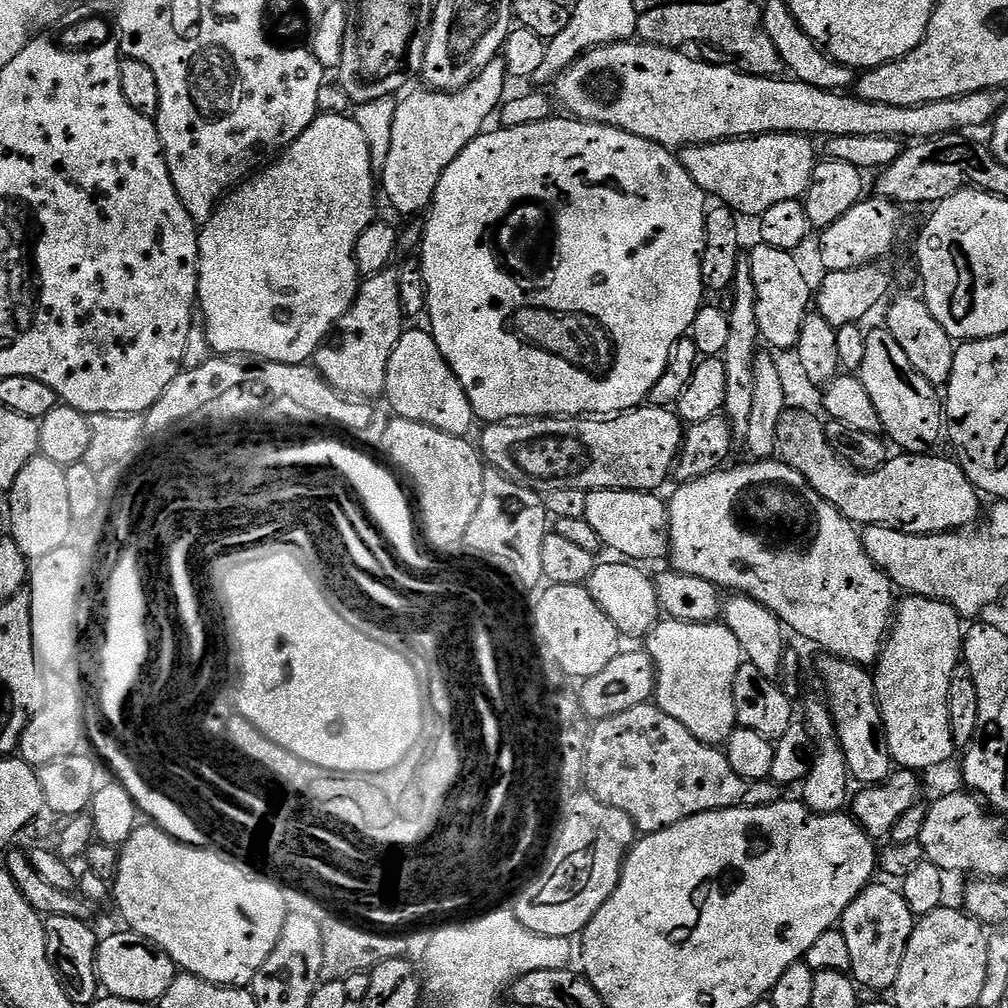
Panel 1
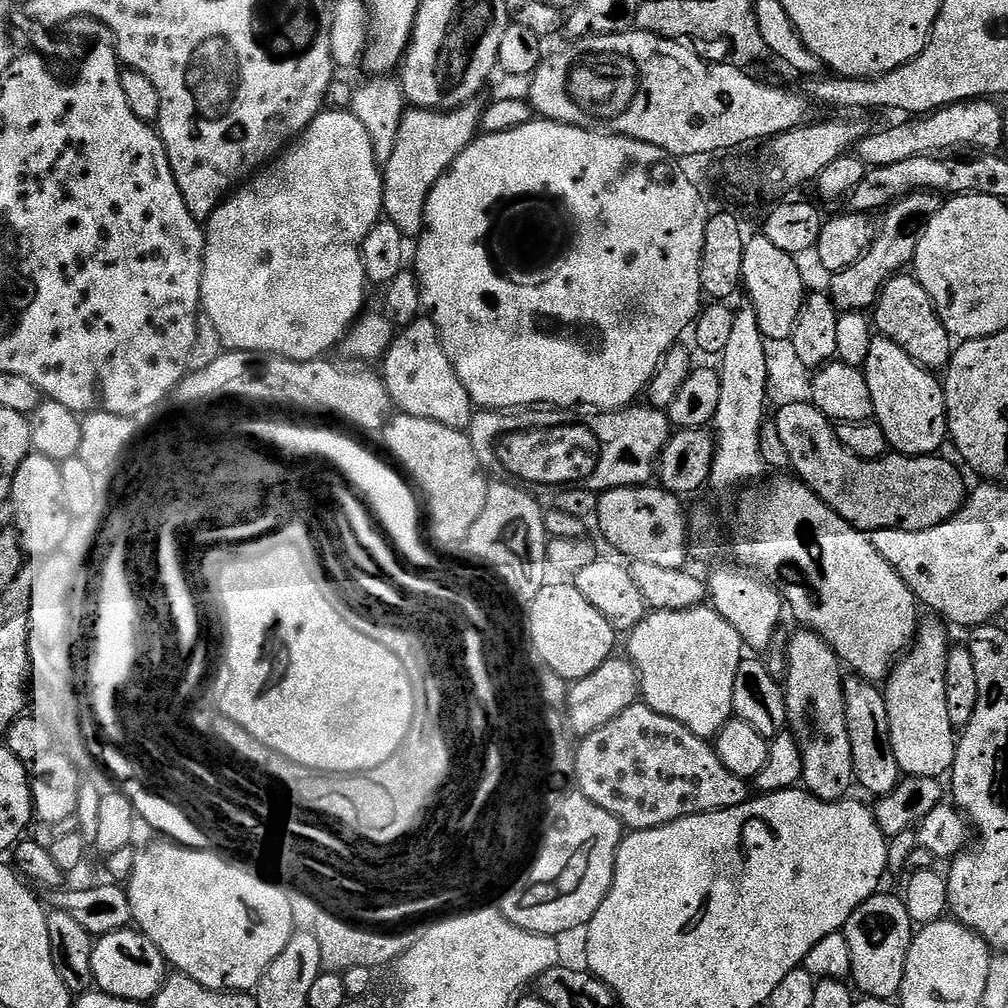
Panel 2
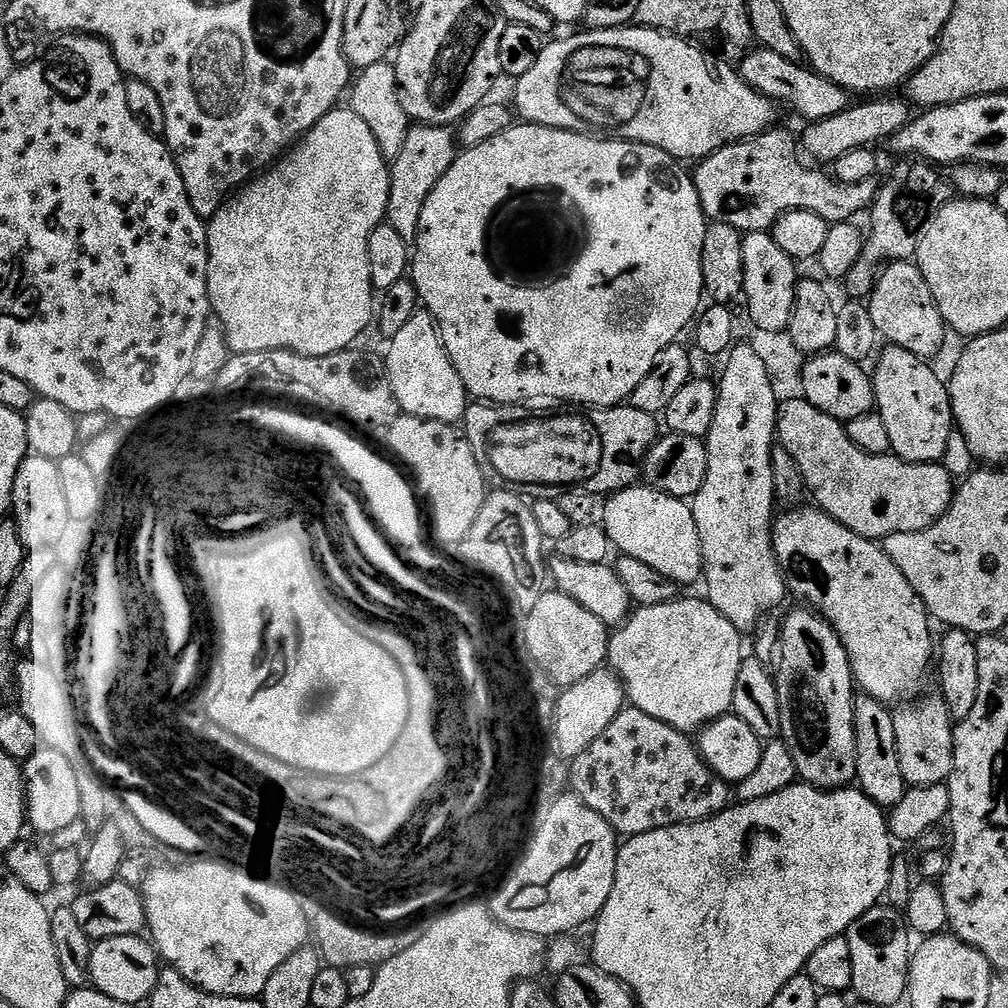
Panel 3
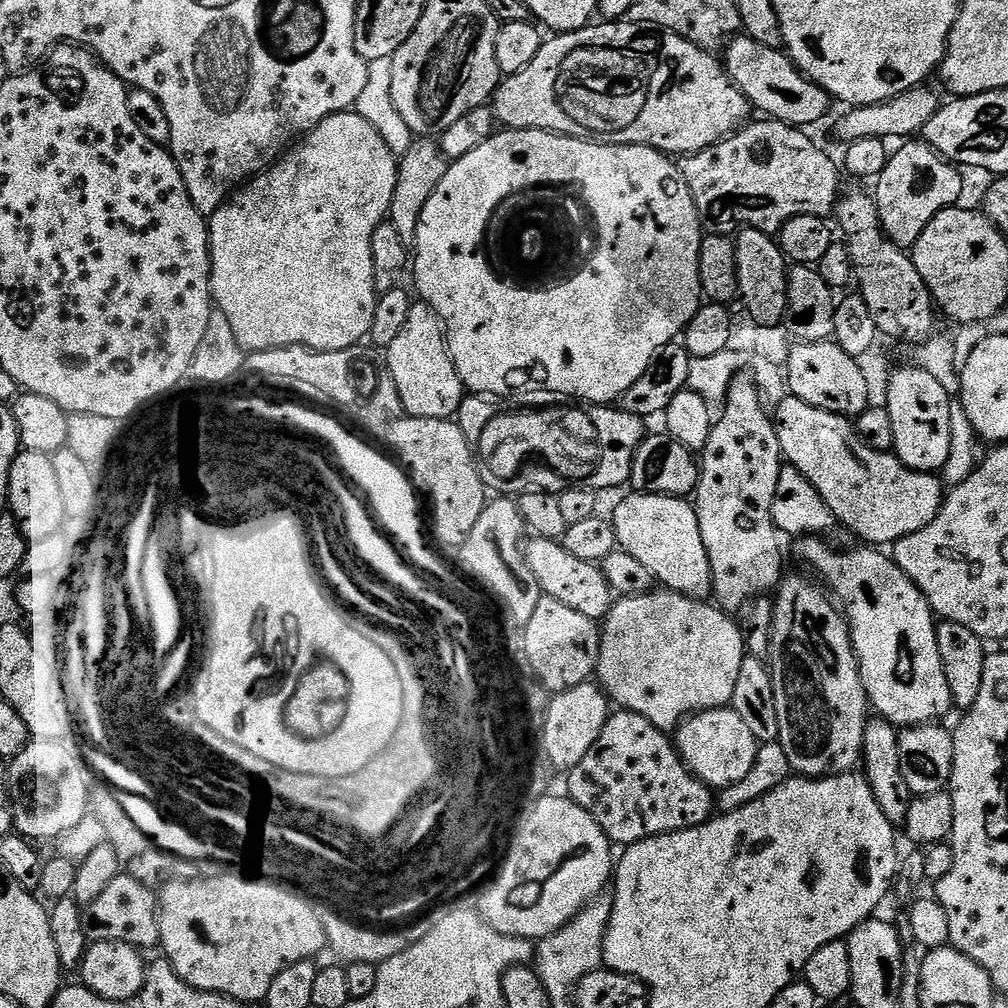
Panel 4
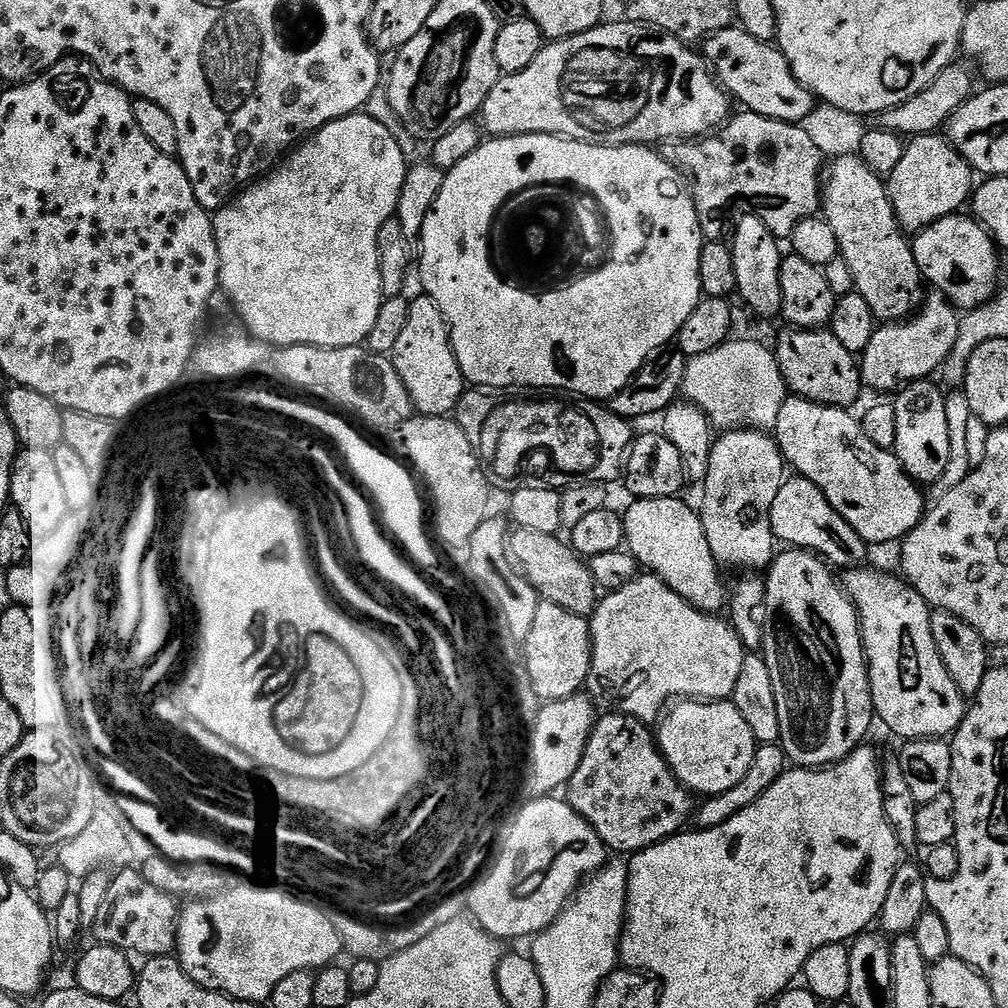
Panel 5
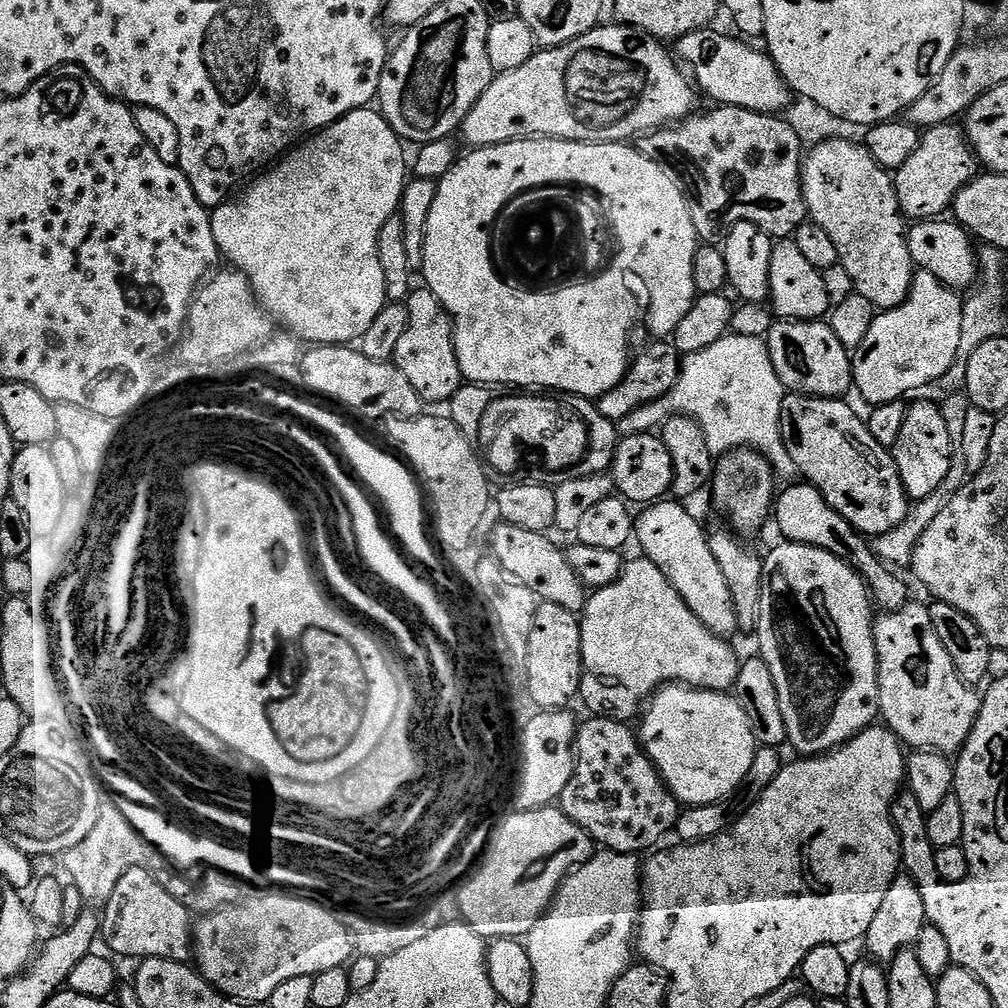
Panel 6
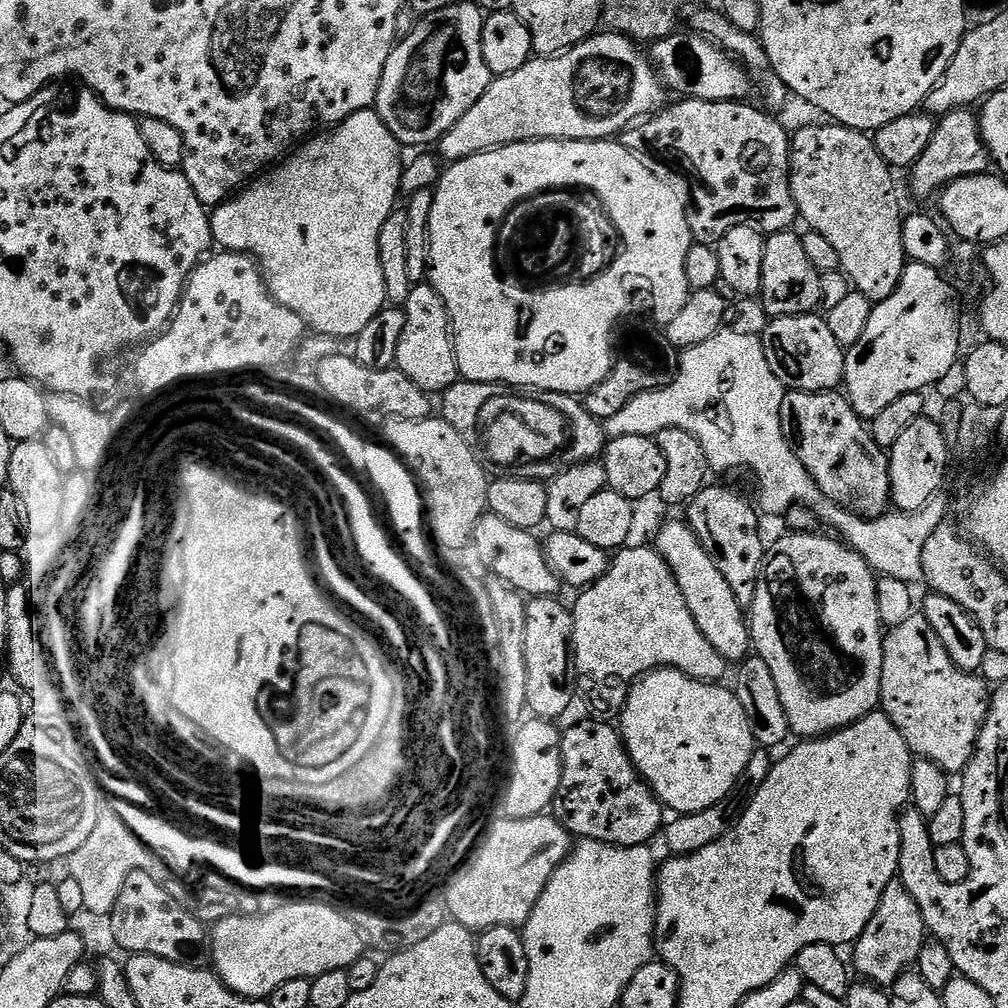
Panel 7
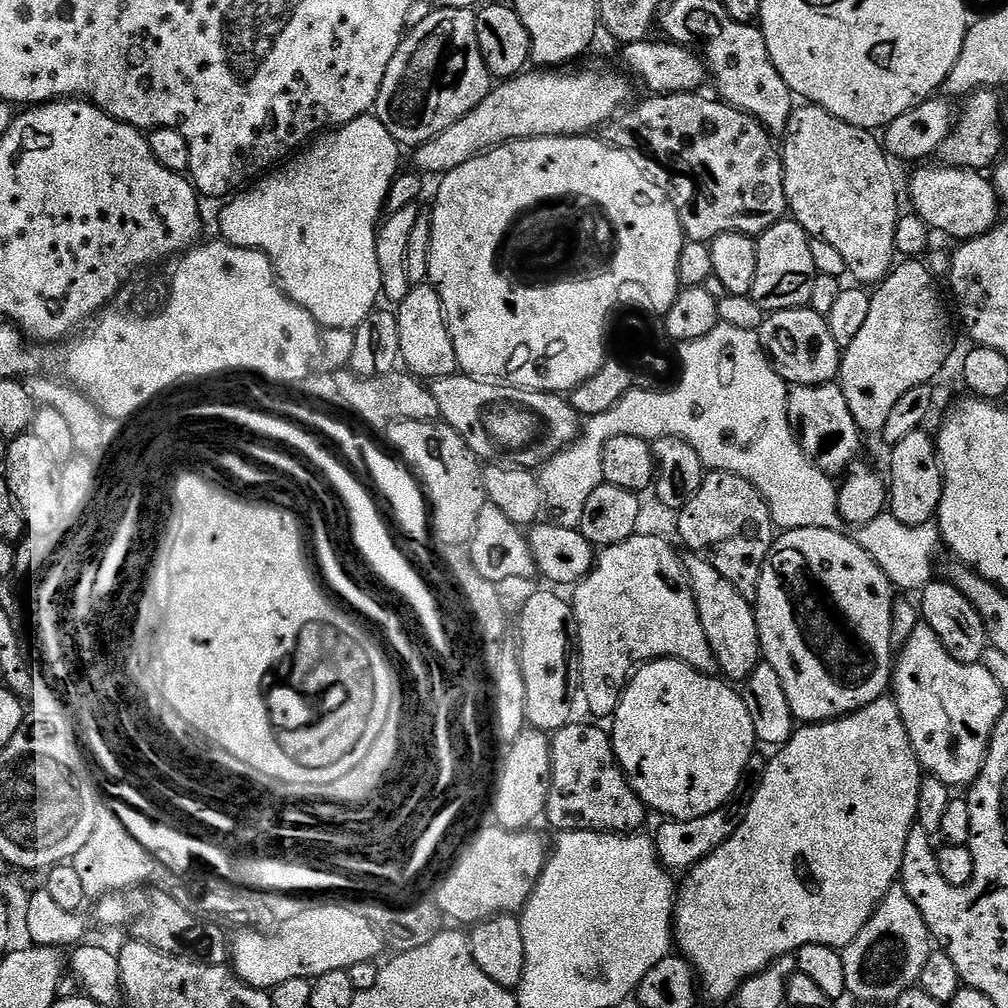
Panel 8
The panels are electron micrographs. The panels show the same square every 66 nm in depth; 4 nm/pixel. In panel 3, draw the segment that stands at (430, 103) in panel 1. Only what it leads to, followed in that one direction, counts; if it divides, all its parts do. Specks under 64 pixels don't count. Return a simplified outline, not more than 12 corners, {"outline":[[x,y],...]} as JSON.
{"outline":[[412,126],[391,161],[386,223],[415,241],[458,155],[451,127]]}

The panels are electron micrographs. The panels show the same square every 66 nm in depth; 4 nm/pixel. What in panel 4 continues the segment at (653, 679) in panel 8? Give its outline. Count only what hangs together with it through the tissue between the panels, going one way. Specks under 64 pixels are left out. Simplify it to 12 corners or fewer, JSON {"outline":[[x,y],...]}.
{"outline":[[730,706],[688,717],[680,759],[713,790],[746,778],[758,741]]}

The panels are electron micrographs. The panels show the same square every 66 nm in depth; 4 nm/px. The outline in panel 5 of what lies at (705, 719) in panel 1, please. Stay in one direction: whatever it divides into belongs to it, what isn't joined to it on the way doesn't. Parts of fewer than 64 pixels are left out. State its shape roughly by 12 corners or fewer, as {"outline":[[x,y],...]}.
{"outline":[[651,574],[597,603],[586,692],[655,725],[729,699],[727,619]]}

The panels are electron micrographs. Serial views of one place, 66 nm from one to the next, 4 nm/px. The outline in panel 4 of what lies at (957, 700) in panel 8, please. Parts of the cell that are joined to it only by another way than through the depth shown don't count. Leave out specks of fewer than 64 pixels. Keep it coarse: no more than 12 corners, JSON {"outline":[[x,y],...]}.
{"outline":[[815,535],[792,552],[848,622],[897,729],[954,705],[937,617],[892,559]]}

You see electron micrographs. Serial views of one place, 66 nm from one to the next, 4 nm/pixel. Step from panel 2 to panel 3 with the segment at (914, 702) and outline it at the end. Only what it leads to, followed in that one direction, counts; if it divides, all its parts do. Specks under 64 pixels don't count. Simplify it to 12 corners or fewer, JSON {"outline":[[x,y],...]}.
{"outline":[[939,695],[893,711],[905,785],[952,772],[954,721]]}

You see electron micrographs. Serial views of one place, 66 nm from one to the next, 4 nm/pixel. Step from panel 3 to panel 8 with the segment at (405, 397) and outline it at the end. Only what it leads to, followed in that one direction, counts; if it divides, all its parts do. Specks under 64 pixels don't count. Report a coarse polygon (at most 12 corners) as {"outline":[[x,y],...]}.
{"outline":[[431,283],[398,305],[400,358],[433,382],[457,371],[444,303]]}

